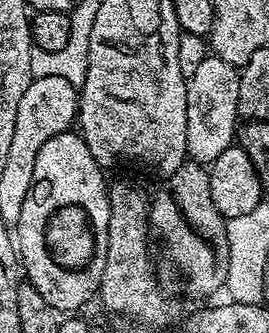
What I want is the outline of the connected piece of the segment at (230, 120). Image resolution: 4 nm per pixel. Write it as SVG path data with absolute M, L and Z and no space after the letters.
M208 55L197 70L186 80L187 91L187 141L189 159L202 165L213 163L223 150L231 147L239 123L238 68L221 58Z

